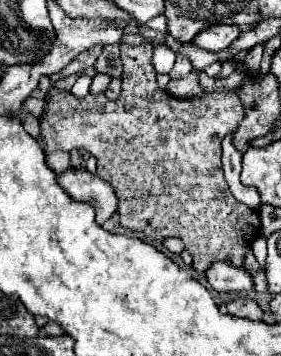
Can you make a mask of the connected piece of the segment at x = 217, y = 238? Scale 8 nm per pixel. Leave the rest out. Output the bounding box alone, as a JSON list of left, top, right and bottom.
[38,43,260,271]

